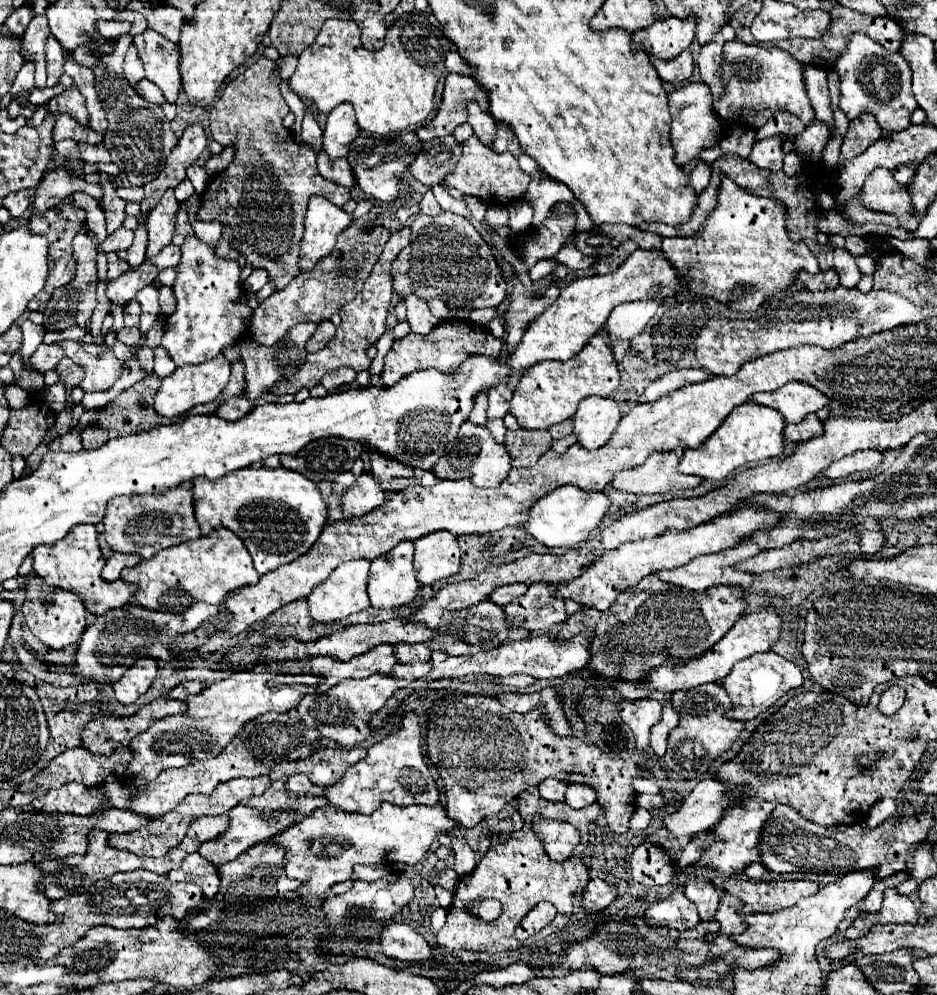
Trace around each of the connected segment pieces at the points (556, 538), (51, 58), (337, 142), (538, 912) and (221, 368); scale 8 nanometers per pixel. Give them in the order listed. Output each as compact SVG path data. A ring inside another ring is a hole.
M562 485L532 505L528 511L528 521L522 525L522 529L546 547L576 547L588 539L590 531L602 521L608 507L610 499L602 491L586 493L574 485Z
M50 37L46 41L46 69L48 69L48 87L56 87L58 79L64 75L64 55L62 55L62 47L58 47L58 41L54 37Z
M342 103L334 107L334 111L326 119L324 129L324 151L326 155L334 159L342 159L350 151L350 143L360 135L360 129L356 125L354 109L350 103Z
M538 903L524 919L522 923L516 927L516 939L524 941L528 937L532 937L534 933L538 933L542 927L550 925L552 919L556 917L556 907L552 903Z
M218 355L212 361L206 361L206 363L200 363L194 367L190 367L190 365L180 367L172 375L162 379L162 385L160 385L158 393L154 395L154 409L162 417L180 417L186 411L190 411L194 405L214 401L226 387L228 379L230 379L230 363L224 359L224 355Z

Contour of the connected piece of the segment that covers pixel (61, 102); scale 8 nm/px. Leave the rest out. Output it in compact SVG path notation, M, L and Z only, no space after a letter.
M70 87L66 89L66 93L60 93L56 95L52 101L48 101L48 109L50 113L66 113L66 115L72 115L72 119L86 127L90 123L90 115L86 111L86 105L84 105L84 97L80 95L80 91L76 87Z

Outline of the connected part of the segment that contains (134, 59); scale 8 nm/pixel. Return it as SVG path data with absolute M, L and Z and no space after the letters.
M130 45L128 53L126 53L126 59L124 59L124 73L126 73L126 79L128 83L136 89L138 83L144 79L144 65L142 65L142 59L136 51L134 45Z

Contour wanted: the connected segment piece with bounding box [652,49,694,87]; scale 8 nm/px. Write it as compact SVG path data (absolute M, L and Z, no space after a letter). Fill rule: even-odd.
M688 49L682 55L678 55L678 59L672 59L670 63L658 63L658 59L652 59L652 61L654 61L654 67L656 67L660 79L670 85L676 85L676 87L682 81L686 81L694 71L694 57Z

